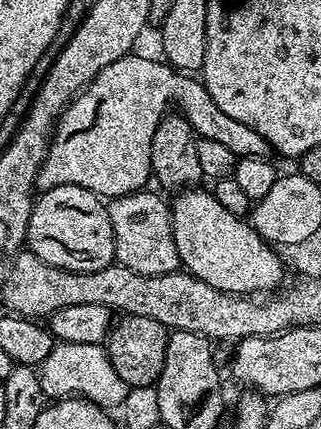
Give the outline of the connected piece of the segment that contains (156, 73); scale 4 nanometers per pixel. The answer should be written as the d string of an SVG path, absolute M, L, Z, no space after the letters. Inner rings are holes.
M129 53L121 60L113 60L113 64L101 68L99 75L84 86L59 115L47 144L47 155L39 165L35 177L36 187L45 191L73 184L98 194L104 200L120 198L144 189L143 170L145 174L145 167L151 160L153 132L157 132L157 124L161 124L161 120L167 117L172 107L182 114L199 138L217 140L217 144L225 144L225 148L229 148L229 152L233 152L236 159L267 158L272 153L271 146L265 136L261 136L261 132L253 132L253 128L241 124L241 120L233 120L233 116L221 112L221 108L213 104L213 98L198 77L176 70L166 61L143 60L140 56Z

